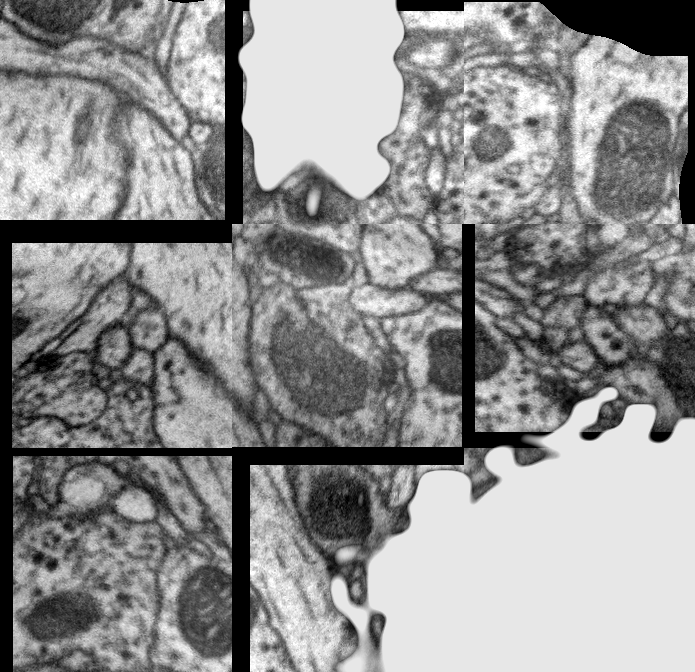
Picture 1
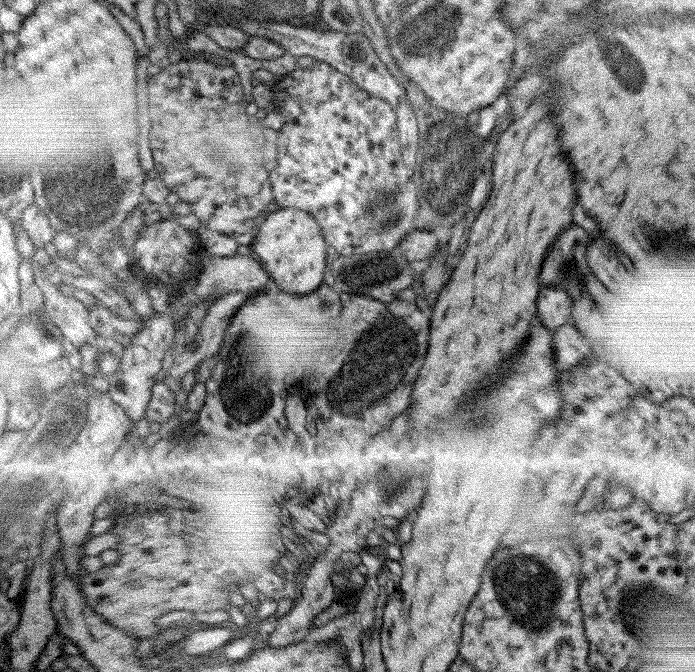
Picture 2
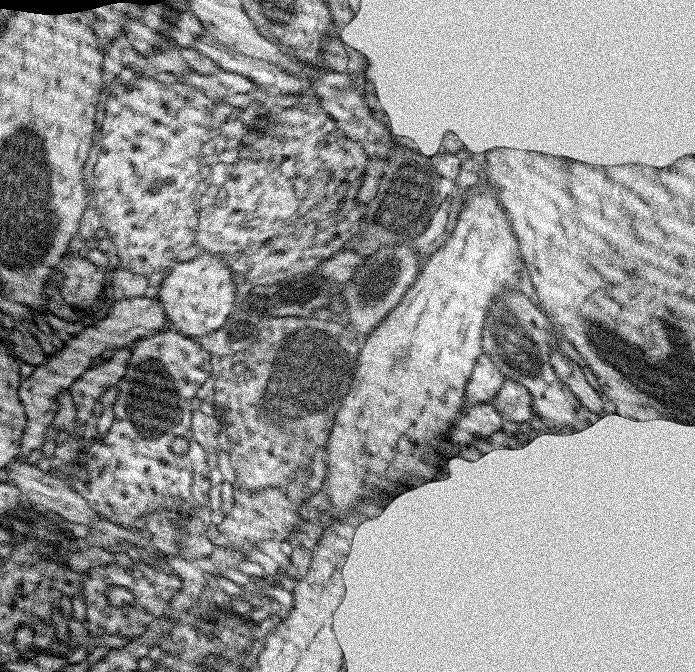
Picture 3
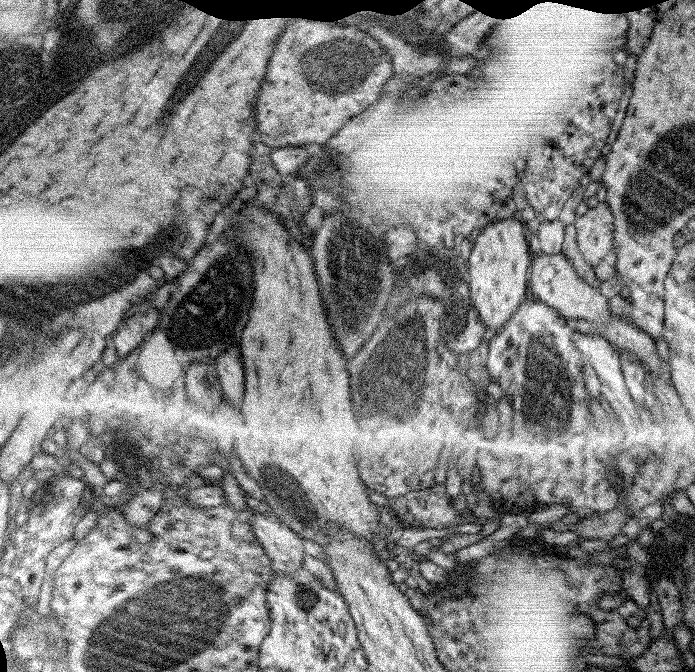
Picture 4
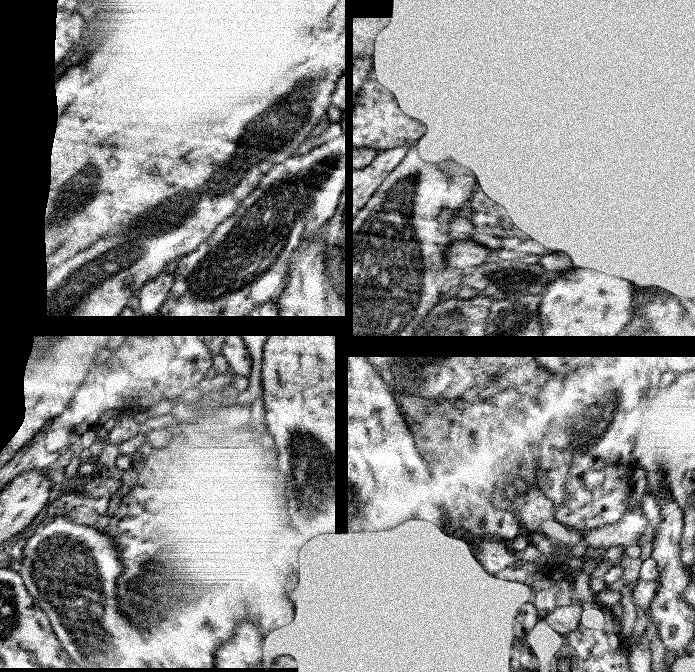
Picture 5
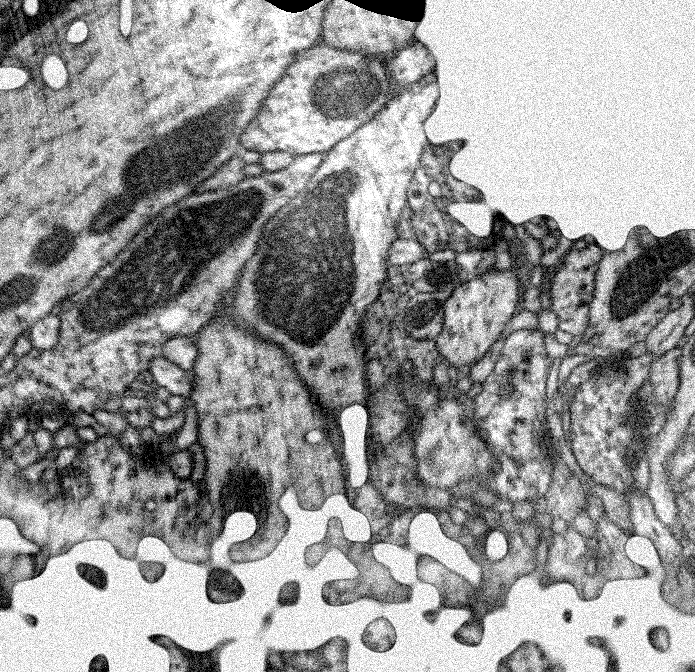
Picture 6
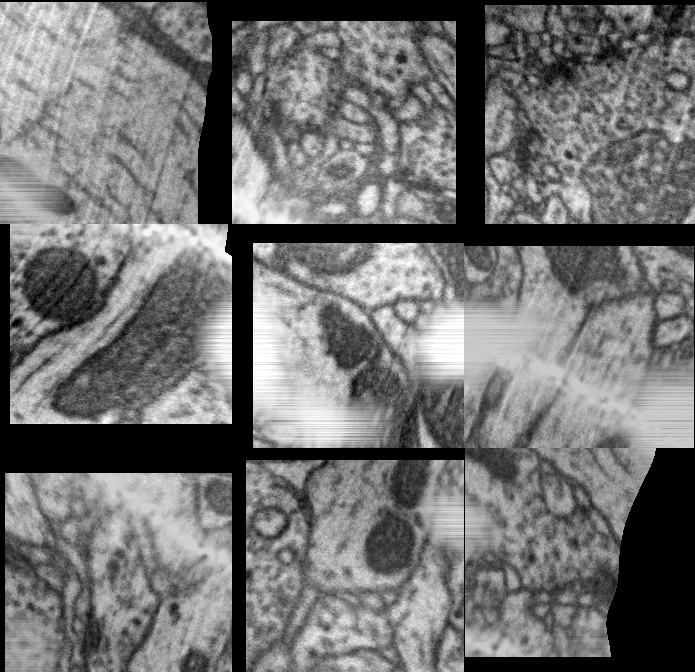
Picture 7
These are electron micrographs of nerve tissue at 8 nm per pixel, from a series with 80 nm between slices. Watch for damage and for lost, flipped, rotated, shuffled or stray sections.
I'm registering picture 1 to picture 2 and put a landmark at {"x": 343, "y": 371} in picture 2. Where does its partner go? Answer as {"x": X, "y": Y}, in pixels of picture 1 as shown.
{"x": 340, "y": 361}

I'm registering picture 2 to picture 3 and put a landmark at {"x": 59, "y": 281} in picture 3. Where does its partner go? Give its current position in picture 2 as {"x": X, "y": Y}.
{"x": 137, "y": 242}

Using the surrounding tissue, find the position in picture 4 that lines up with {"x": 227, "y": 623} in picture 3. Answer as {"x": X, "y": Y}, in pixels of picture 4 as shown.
{"x": 463, "y": 604}

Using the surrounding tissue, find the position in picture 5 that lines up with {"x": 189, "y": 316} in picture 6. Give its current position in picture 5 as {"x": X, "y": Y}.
{"x": 279, "y": 283}

